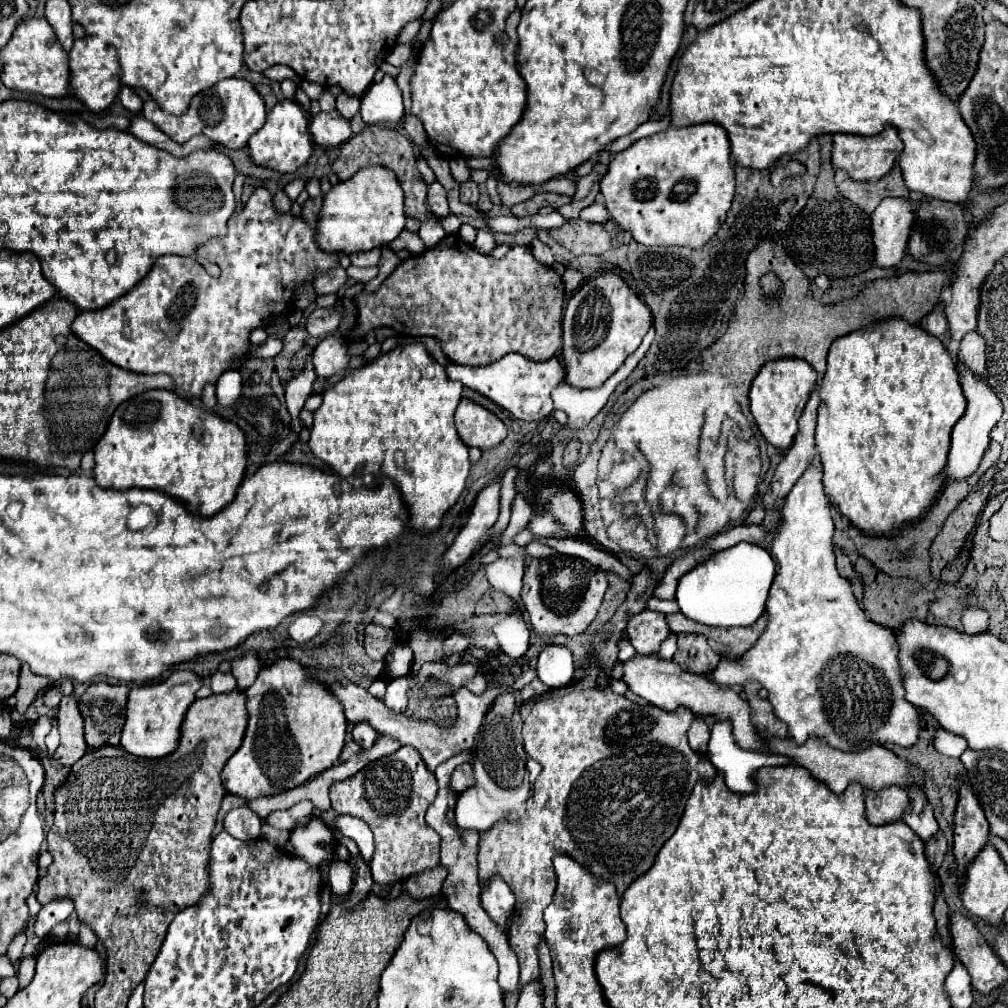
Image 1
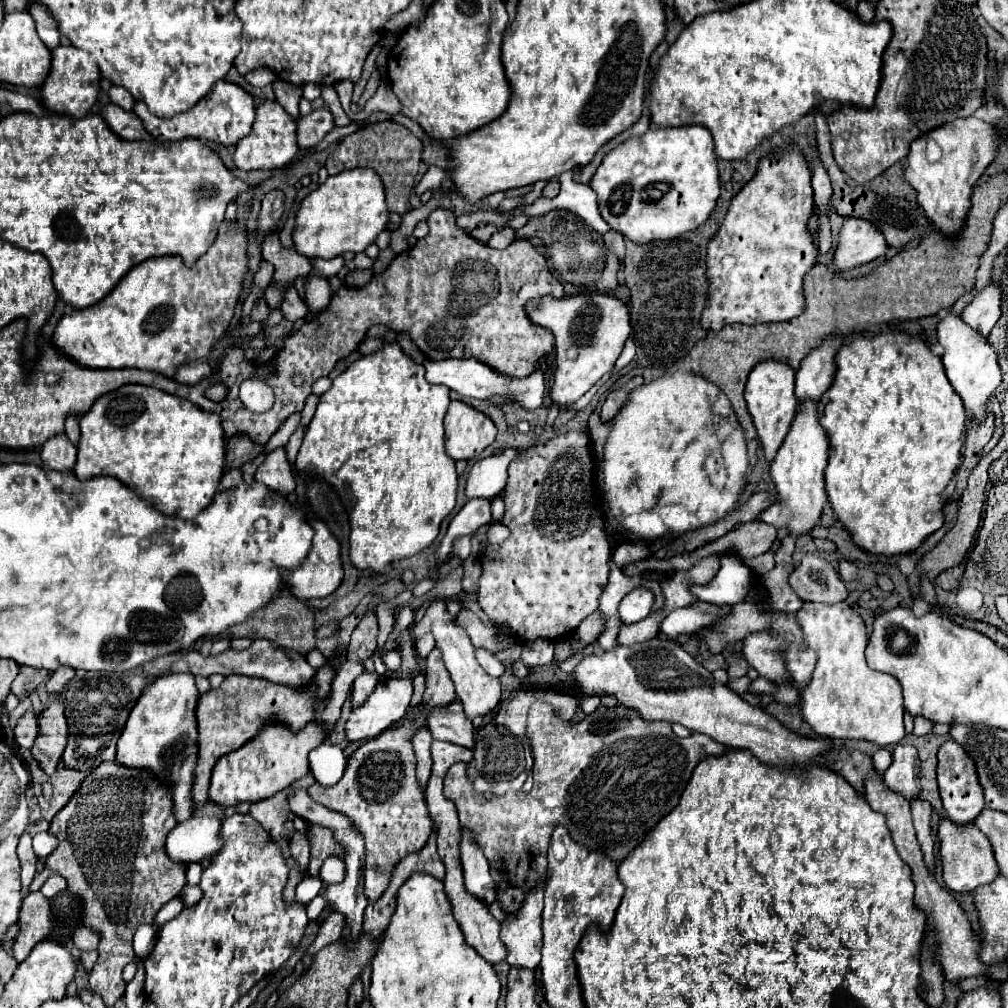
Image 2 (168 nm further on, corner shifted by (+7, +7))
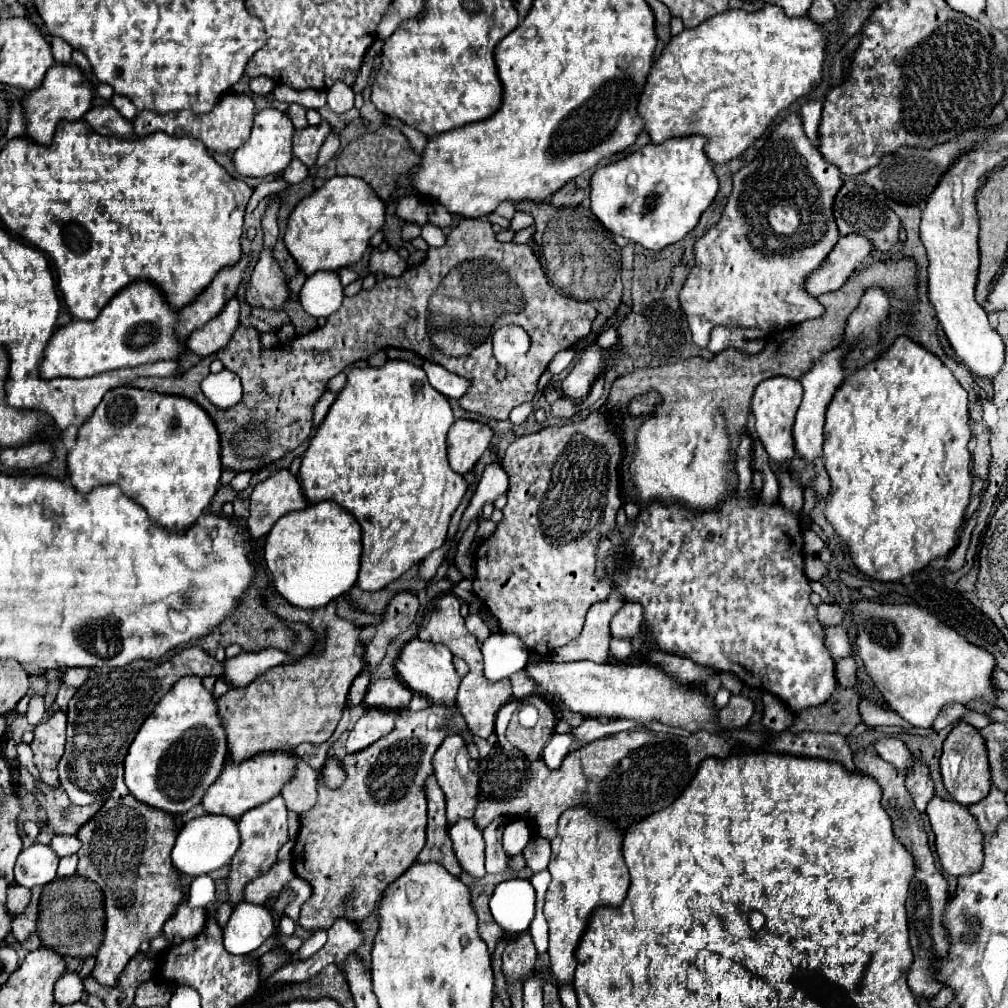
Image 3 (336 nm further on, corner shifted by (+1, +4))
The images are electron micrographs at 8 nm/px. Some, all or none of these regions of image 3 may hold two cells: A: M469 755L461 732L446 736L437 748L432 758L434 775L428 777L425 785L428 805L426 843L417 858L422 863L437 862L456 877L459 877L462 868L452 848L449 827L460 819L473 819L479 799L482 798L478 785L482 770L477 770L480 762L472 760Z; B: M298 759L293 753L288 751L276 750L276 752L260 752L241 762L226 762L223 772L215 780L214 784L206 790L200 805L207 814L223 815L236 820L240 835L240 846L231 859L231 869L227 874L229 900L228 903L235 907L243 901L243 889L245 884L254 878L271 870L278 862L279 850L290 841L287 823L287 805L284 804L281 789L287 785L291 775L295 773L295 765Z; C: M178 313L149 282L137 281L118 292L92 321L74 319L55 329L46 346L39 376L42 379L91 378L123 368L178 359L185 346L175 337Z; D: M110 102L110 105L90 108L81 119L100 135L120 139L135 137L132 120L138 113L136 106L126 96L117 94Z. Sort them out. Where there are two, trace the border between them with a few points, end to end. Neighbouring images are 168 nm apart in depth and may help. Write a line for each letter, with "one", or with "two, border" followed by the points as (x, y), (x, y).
A: two, border (434, 774), (444, 795), (445, 817), (448, 827)
B: two, border (280, 793), (248, 809), (236, 820)
C: one
D: two, border (110, 104), (120, 115), (131, 122)

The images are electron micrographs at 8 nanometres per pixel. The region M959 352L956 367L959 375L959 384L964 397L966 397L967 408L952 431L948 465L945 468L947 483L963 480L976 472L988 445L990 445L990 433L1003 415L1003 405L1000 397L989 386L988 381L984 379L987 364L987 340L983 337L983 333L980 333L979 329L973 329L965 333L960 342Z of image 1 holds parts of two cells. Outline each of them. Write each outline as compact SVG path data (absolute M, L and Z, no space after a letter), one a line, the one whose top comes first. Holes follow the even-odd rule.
M973 329L965 333L960 342L960 353L958 354L960 361L978 376L985 376L985 368L987 364L987 340L980 333L979 329Z
M957 359L956 367L959 375L959 384L964 393L964 397L966 397L967 408L952 431L948 465L945 468L947 483L963 480L976 472L988 445L990 445L990 433L1003 415L1003 405L1000 397L989 386L988 381L985 381L984 377L974 373L969 366L965 366L960 359Z

